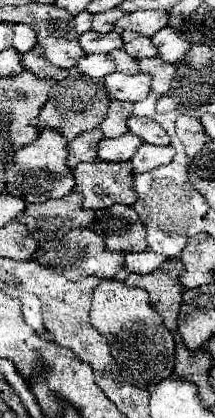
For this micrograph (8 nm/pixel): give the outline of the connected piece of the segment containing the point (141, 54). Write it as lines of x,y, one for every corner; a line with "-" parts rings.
124,31
122,33
124,39
124,51
130,53
132,57
144,59
144,57
154,57
158,55
158,47
152,43
150,37
140,35
140,33
132,33
132,31

